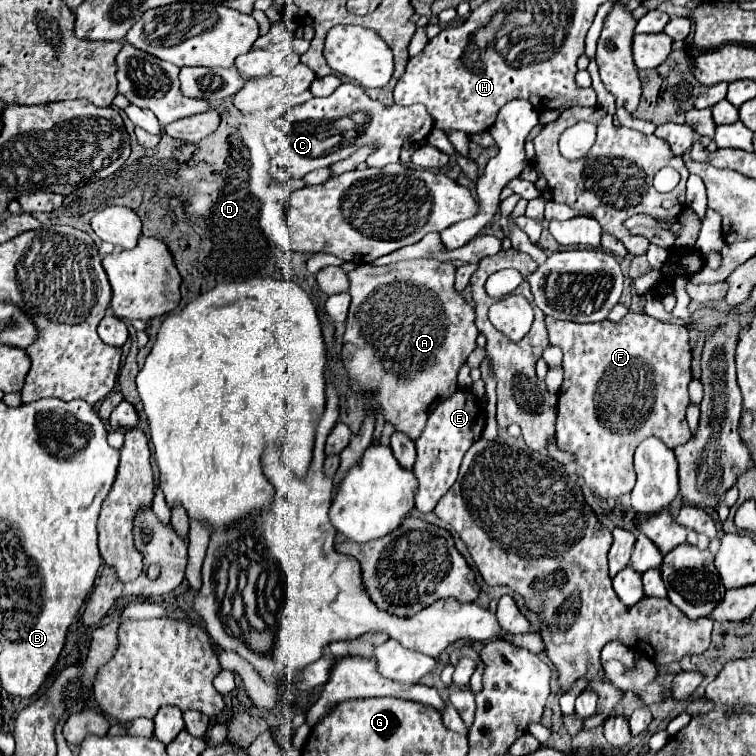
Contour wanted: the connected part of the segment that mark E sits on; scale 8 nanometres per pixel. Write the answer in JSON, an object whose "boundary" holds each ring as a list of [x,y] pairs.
{"boundary":[[[466,390],[454,392],[446,402],[442,402],[428,418],[428,424],[422,432],[422,436],[416,440],[418,458],[414,464],[414,474],[420,482],[420,488],[416,492],[416,510],[422,514],[430,514],[438,500],[452,488],[452,482],[458,476],[460,462],[466,454],[466,450],[480,438],[484,428],[484,410],[476,396]]]}

